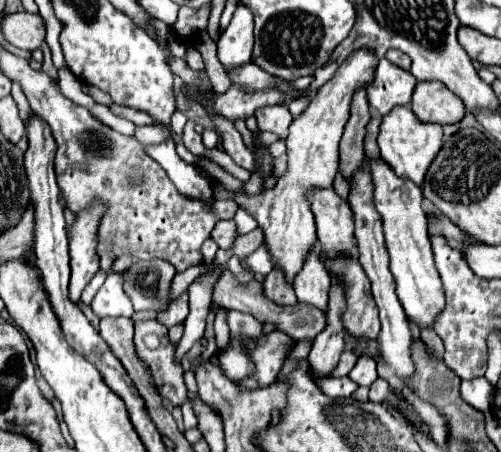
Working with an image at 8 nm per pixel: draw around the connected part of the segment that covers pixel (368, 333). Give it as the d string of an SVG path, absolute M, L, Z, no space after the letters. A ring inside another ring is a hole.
M325 258L327 270L341 274L347 282L347 310L343 314L343 324L353 338L375 340L379 334L379 312L371 296L371 284L355 258Z

